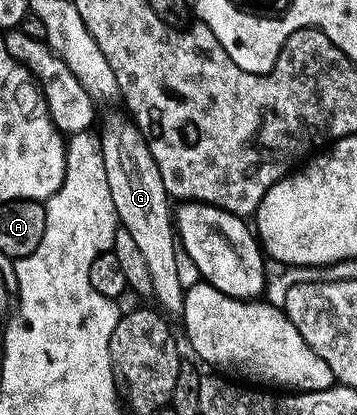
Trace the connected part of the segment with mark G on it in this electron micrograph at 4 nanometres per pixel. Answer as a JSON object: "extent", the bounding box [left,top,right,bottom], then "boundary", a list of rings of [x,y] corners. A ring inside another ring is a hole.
{"extent":[99,114,185,316],"boundary":[[[124,114],[113,115],[105,123],[105,128],[99,131],[101,137],[101,167],[107,169],[107,189],[109,190],[109,202],[112,214],[116,215],[117,222],[135,240],[135,246],[139,248],[139,254],[147,265],[147,273],[151,276],[153,286],[152,298],[157,299],[156,306],[166,316],[180,316],[185,304],[185,288],[179,283],[178,264],[175,262],[176,251],[179,248],[175,236],[175,215],[171,210],[171,200],[165,192],[163,177],[159,177],[159,165],[155,157],[151,157],[151,149],[147,141],[141,136],[141,130],[132,118]]]}

